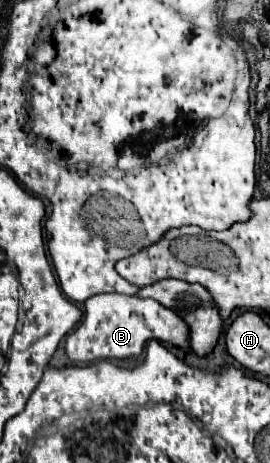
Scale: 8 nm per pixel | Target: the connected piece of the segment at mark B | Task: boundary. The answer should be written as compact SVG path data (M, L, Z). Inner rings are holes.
M99 293L85 301L85 317L81 325L67 337L65 351L71 361L99 361L107 357L127 359L139 355L149 339L179 345L189 349L187 325L171 309L165 309L153 299L139 299L115 293Z

